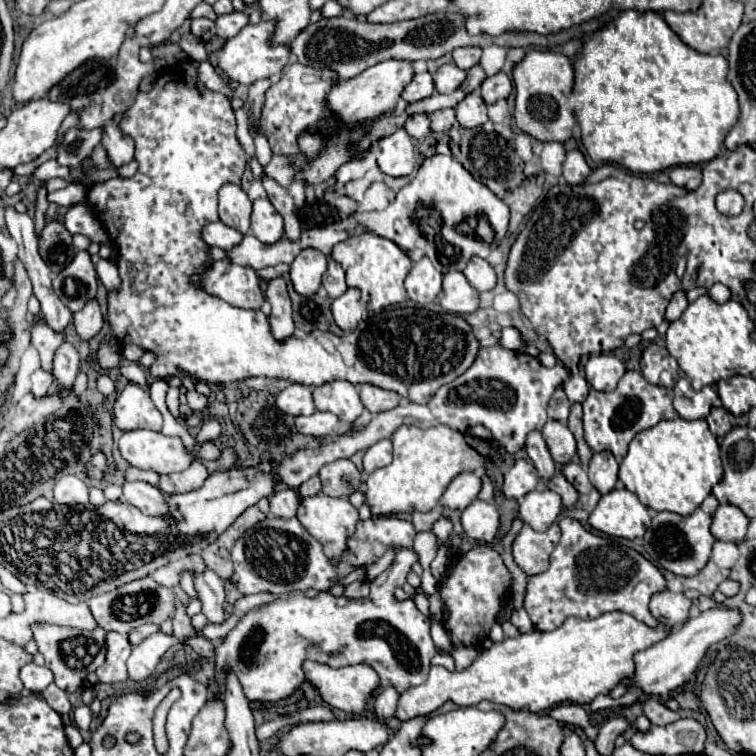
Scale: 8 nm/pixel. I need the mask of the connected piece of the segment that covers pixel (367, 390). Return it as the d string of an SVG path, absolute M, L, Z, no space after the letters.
M362 384L362 386L358 386L358 390L360 390L360 400L362 400L364 408L368 408L372 414L390 410L400 404L400 394L396 394L396 392L390 392L390 390L372 386L372 384Z

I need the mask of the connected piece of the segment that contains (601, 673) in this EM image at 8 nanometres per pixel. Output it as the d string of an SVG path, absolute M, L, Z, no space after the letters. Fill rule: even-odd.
M606 612L594 620L572 616L552 632L536 630L494 644L490 650L478 654L470 668L462 672L432 666L424 684L400 696L396 718L406 720L414 714L430 714L446 700L454 700L458 706L476 706L480 700L490 700L514 710L530 708L534 712L546 712L562 702L590 704L596 696L610 694L622 680L634 678L634 654L666 636L666 628L650 628L624 612Z

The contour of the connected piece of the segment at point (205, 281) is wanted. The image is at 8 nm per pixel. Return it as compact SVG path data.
M230 258L212 262L206 274L194 276L194 282L238 308L262 308L264 304L258 272L248 266L238 266Z

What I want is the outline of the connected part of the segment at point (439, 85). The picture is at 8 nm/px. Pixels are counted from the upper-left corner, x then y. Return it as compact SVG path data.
M444 64L434 74L434 86L440 94L450 94L464 82L464 78L466 78L464 70L460 70L454 64Z

